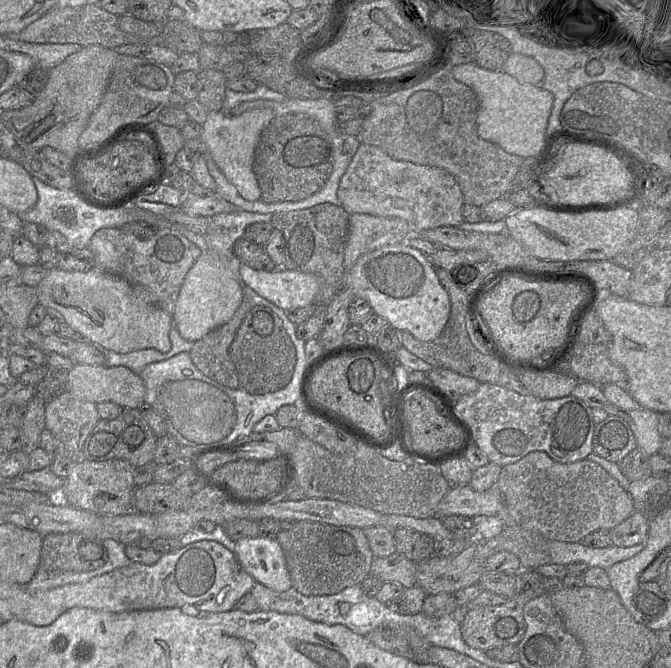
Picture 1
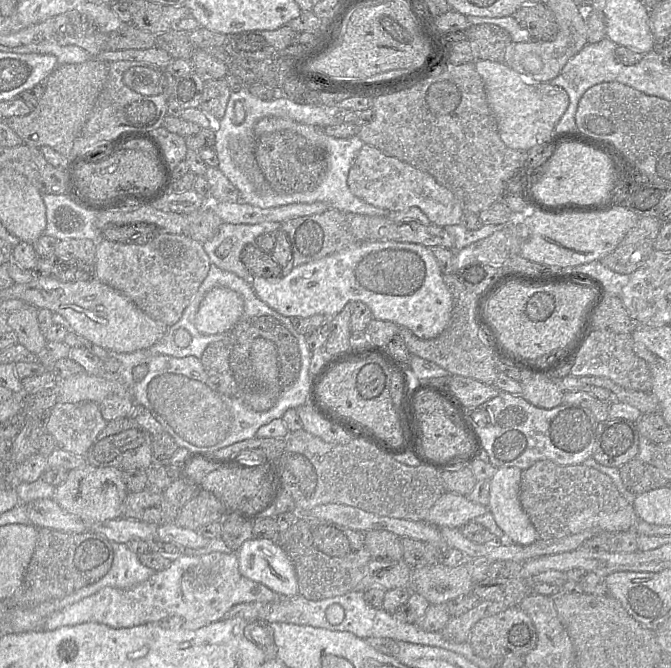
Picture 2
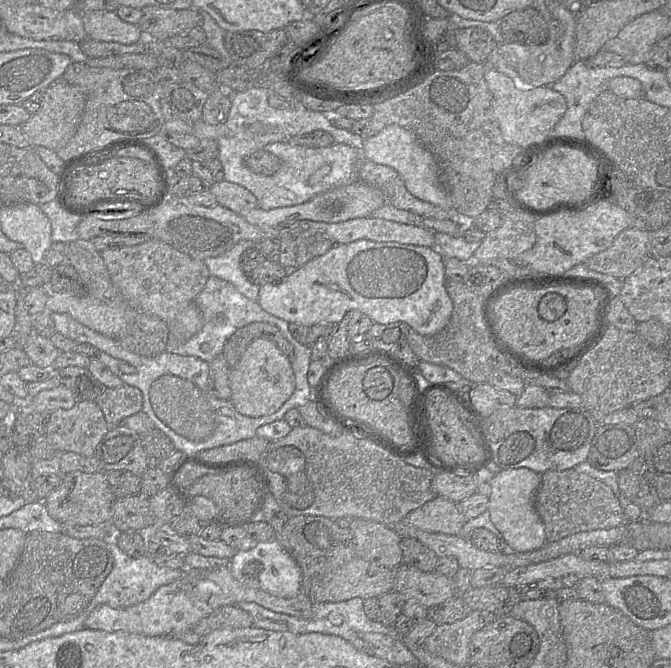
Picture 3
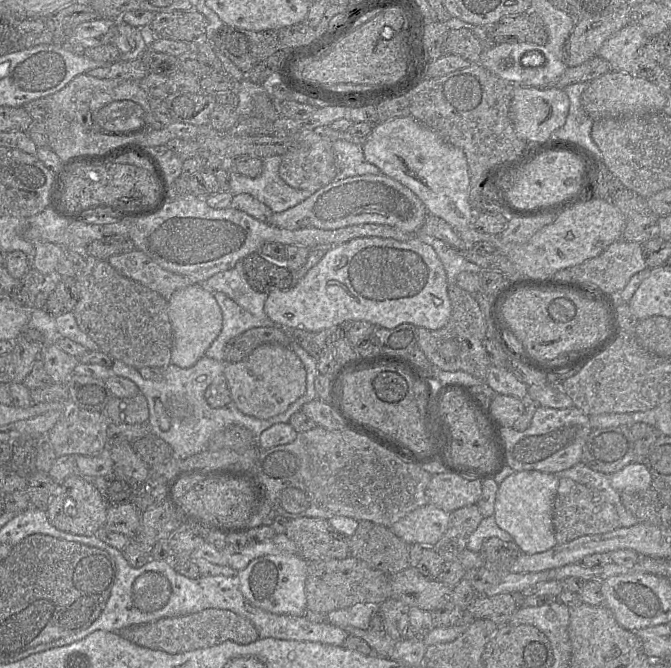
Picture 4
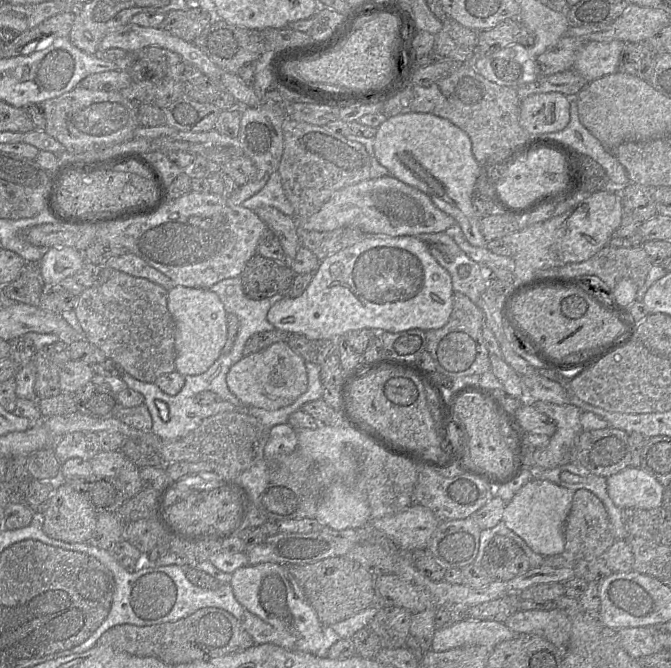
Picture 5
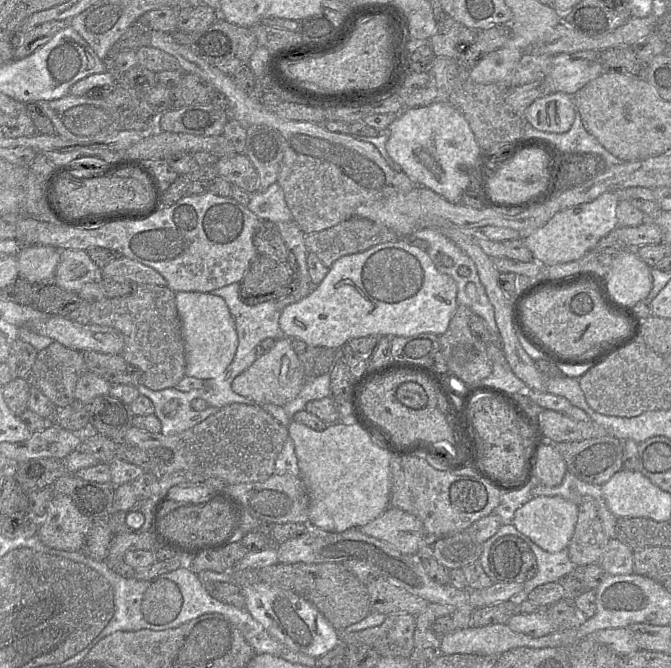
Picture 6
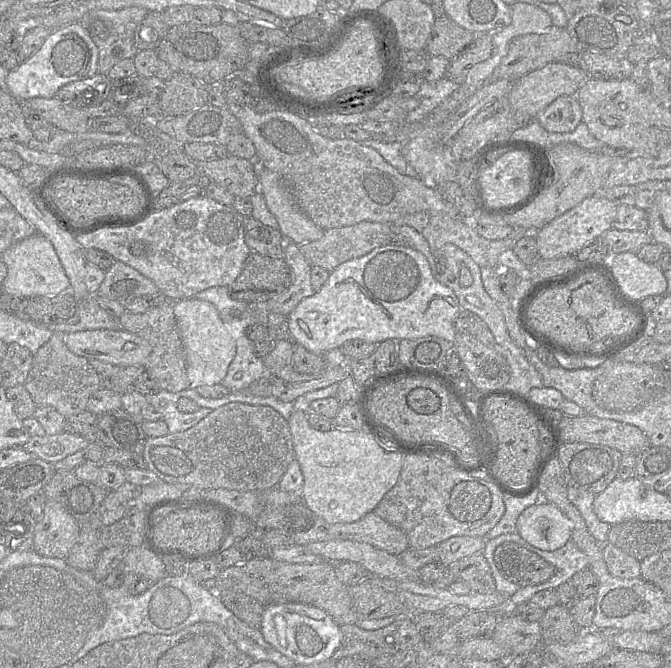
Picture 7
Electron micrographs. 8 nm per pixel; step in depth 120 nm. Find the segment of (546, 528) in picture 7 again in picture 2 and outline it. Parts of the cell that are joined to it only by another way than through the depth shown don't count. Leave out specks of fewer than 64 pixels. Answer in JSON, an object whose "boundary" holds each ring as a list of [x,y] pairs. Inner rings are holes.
{"boundary":[[[496,467],[490,480],[488,511],[505,534],[508,542],[530,545],[539,538],[520,499],[522,470],[518,467]]]}

